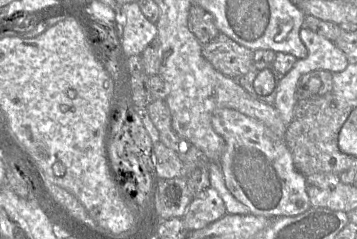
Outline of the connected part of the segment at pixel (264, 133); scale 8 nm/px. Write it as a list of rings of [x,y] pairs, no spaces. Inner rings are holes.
[[[230,108],[215,109],[211,124],[225,141],[220,168],[230,193],[250,210],[250,214],[275,219],[298,216],[310,207],[306,177],[296,170],[284,138],[278,138],[262,122]]]

